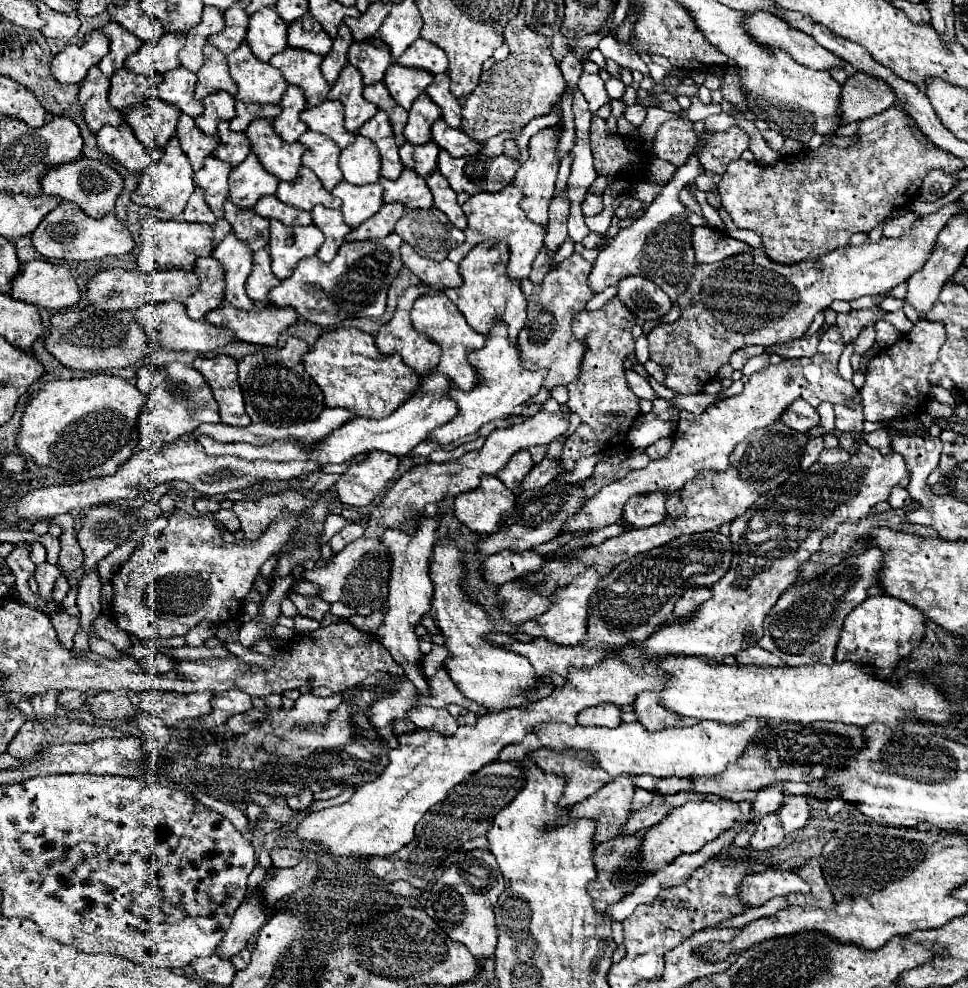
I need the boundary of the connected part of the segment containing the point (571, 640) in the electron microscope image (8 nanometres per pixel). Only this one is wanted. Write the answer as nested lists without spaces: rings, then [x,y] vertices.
[[[588,568],[586,572],[574,576],[570,584],[554,590],[554,594],[550,598],[550,608],[536,618],[538,626],[542,628],[542,638],[546,638],[548,642],[554,642],[554,644],[564,644],[564,646],[578,644],[584,638],[584,634],[586,634],[588,598],[596,590],[598,578],[600,576],[596,574],[596,568]]]

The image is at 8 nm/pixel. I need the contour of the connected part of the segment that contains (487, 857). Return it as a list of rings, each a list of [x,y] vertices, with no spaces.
[[[456,852],[454,862],[442,870],[434,884],[424,890],[426,912],[448,934],[450,940],[464,944],[476,960],[492,958],[498,928],[494,922],[494,904],[504,892],[504,878],[496,858],[490,852]]]

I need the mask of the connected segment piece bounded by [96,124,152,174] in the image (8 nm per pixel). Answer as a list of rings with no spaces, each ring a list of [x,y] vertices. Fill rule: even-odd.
[[[124,124],[104,126],[96,134],[96,148],[134,174],[144,172],[152,164],[148,150],[136,142],[136,136]]]

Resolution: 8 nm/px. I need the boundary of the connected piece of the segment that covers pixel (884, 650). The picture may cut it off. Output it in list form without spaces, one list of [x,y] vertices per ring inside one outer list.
[[[872,596],[858,604],[844,620],[842,634],[836,644],[836,662],[860,662],[874,670],[878,678],[890,678],[898,662],[906,658],[924,638],[924,614],[892,596]]]

